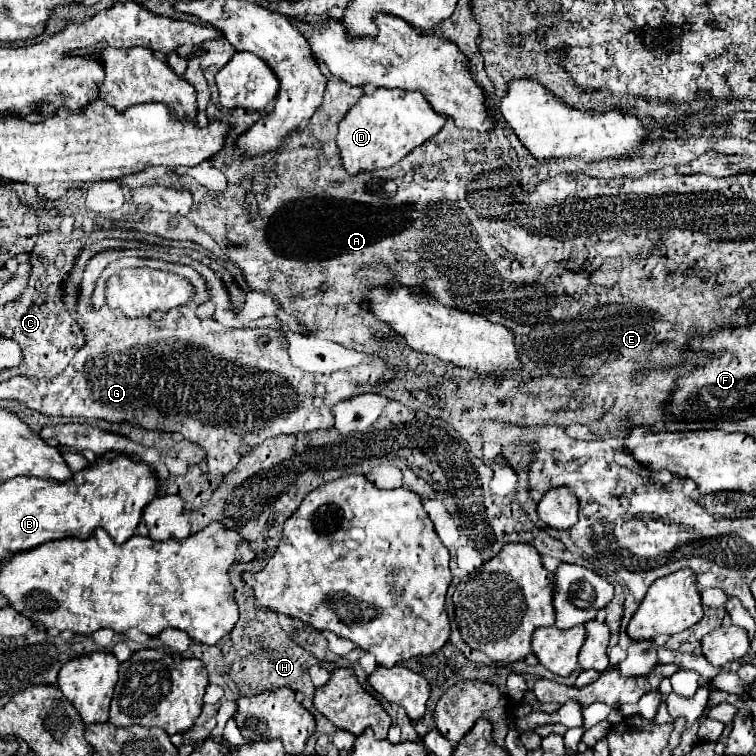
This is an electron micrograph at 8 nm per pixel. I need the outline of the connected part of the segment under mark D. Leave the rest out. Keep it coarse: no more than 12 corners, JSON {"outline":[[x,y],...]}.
{"outline":[[377,88],[343,116],[355,176],[395,166],[445,124],[417,92]]}

